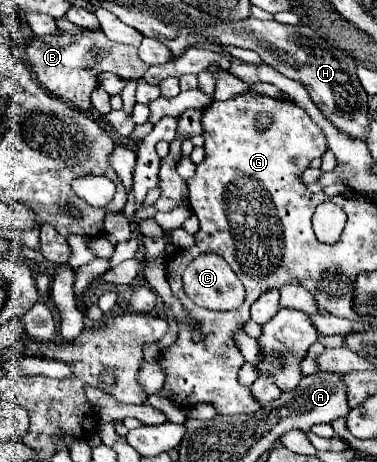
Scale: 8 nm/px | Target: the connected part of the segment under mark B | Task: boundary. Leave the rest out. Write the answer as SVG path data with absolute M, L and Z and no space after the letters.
M59 31L55 35L47 37L33 37L25 45L27 63L31 65L37 81L53 95L61 97L67 103L73 103L79 111L91 109L91 94L93 89L99 87L99 73L109 71L113 75L119 75L121 79L139 79L145 75L147 67L139 55L137 49L123 43L113 43L105 37L103 31L83 31L83 33L65 33Z

